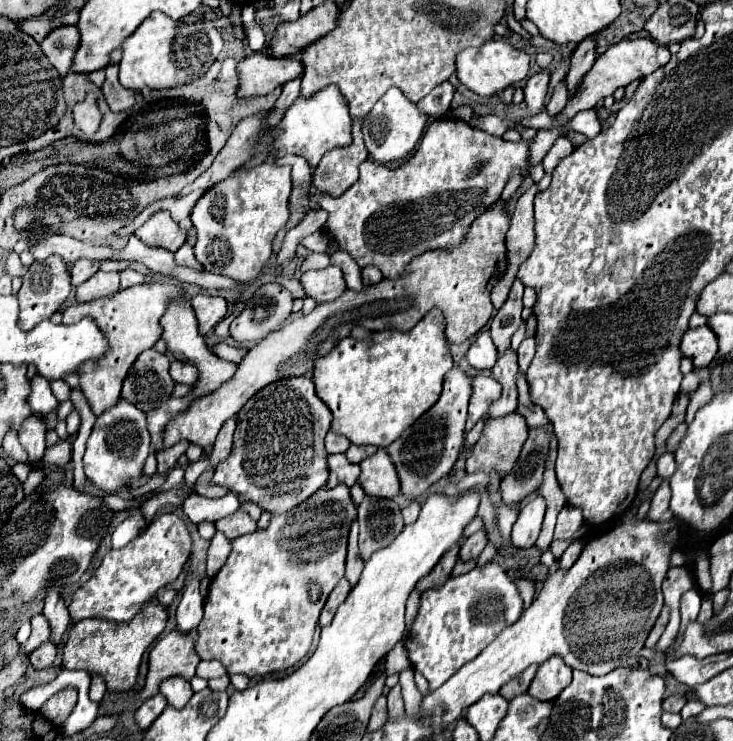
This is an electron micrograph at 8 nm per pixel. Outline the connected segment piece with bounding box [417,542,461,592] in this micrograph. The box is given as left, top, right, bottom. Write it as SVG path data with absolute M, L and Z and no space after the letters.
M461 542L457 546L453 546L453 550L447 550L441 558L441 562L437 562L437 566L425 576L421 578L421 582L417 584L417 588L421 592L425 592L427 588L435 588L435 586L441 586L443 582L447 582L447 578L451 576L451 570L459 558L459 548L461 548Z

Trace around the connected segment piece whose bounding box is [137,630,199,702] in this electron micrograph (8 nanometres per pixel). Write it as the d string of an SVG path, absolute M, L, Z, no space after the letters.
M173 630L151 648L149 672L145 686L137 696L139 702L155 696L159 692L159 684L171 676L181 676L185 680L191 680L195 676L195 668L199 664L199 656L195 652L195 638L195 630L189 634Z

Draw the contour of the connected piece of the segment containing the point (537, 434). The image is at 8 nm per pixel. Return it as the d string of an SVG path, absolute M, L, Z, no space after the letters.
M529 430L529 438L513 472L501 482L501 494L505 504L525 500L541 486L545 460L549 458L549 440L551 434L547 430Z

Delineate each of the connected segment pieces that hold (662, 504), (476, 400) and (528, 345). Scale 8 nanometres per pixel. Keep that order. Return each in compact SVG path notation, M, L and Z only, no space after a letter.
M663 480L661 486L657 488L657 492L653 494L653 500L651 500L651 508L649 508L647 518L653 520L653 522L673 520L673 512L669 510L669 498L671 498L669 480Z
M473 376L473 392L469 400L469 416L467 416L467 430L465 434L475 426L479 418L487 414L487 408L493 400L501 396L501 384L495 382L491 376Z
M525 338L521 342L521 348L519 348L517 356L519 356L519 370L525 374L529 364L531 364L531 360L533 360L533 356L535 356L535 340L533 338Z

